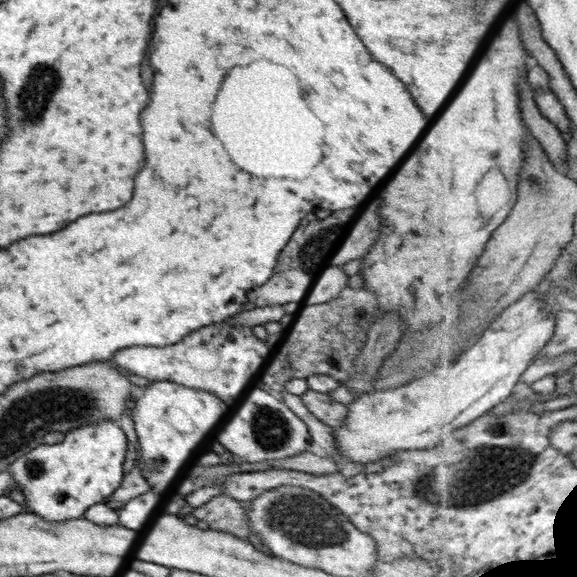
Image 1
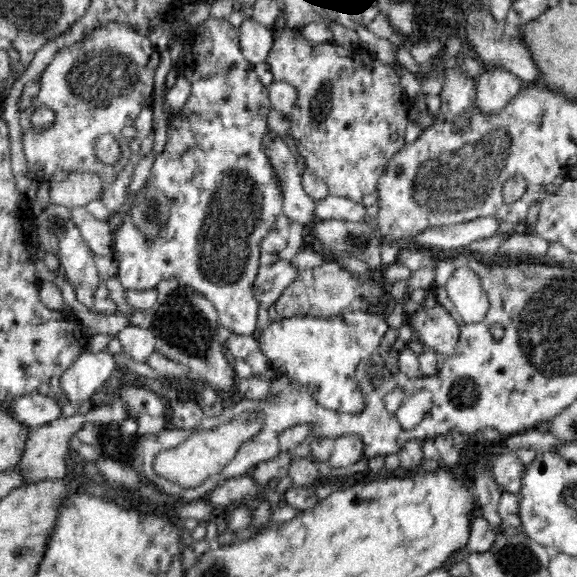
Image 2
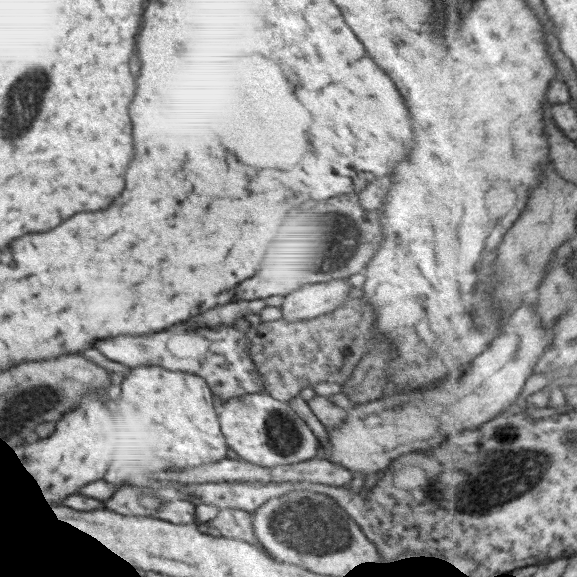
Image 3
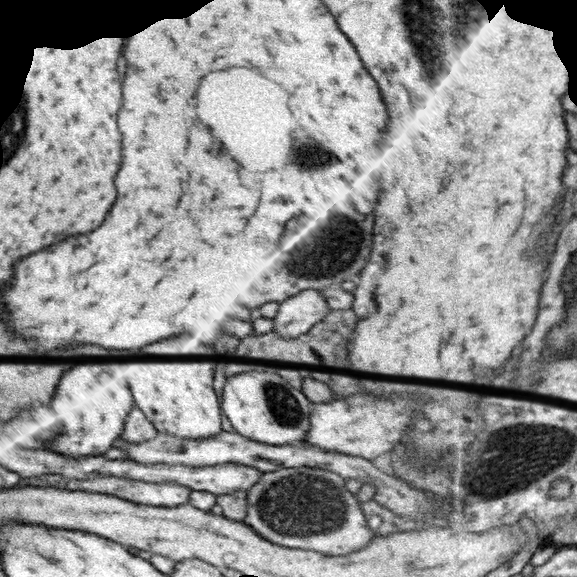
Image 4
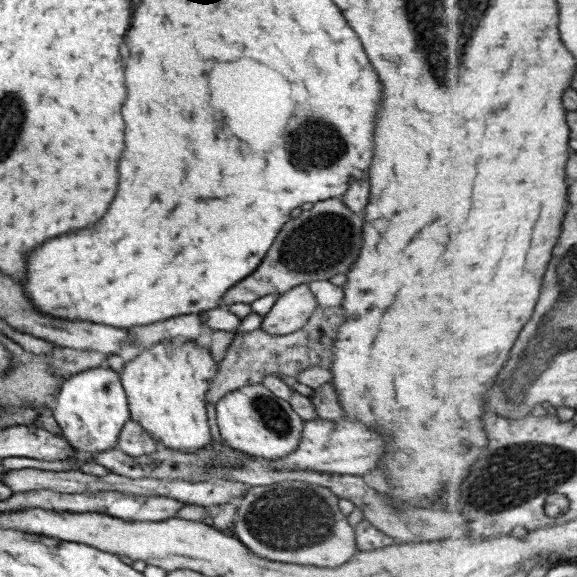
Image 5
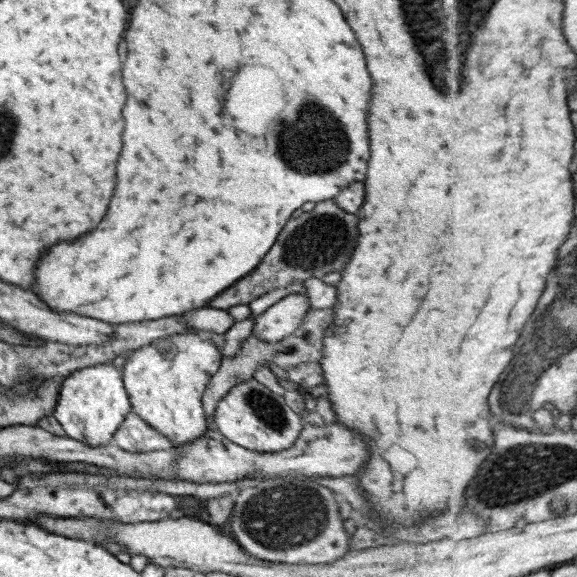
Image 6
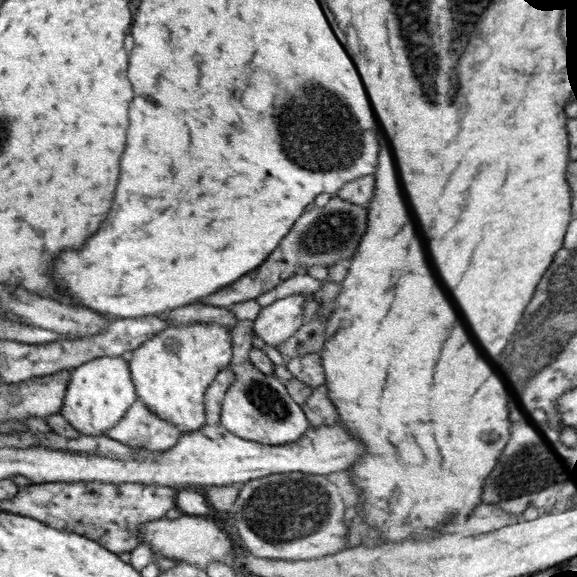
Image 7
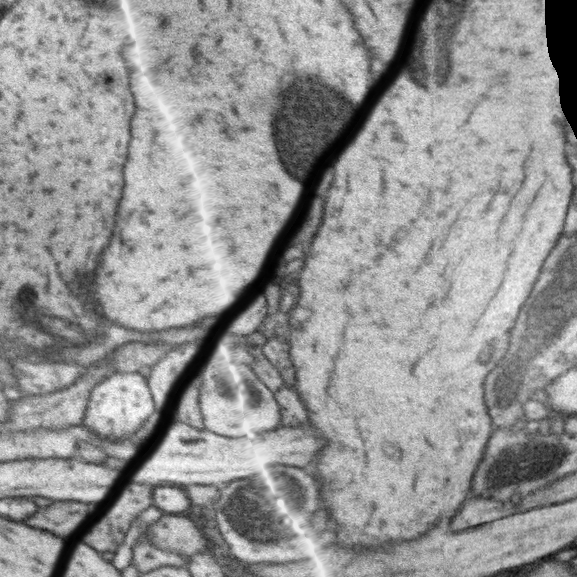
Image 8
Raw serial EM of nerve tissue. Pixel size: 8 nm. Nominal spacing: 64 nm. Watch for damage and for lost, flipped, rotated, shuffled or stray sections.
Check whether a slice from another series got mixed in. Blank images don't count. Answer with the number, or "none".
2

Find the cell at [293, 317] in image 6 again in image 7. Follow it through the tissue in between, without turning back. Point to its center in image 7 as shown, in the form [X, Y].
[275, 323]

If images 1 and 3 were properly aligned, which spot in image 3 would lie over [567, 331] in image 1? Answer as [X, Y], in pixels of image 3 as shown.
[573, 336]

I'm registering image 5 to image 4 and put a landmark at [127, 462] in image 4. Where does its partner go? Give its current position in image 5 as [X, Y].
[121, 479]

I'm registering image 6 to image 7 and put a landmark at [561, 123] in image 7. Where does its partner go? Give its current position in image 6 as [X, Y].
[569, 118]

